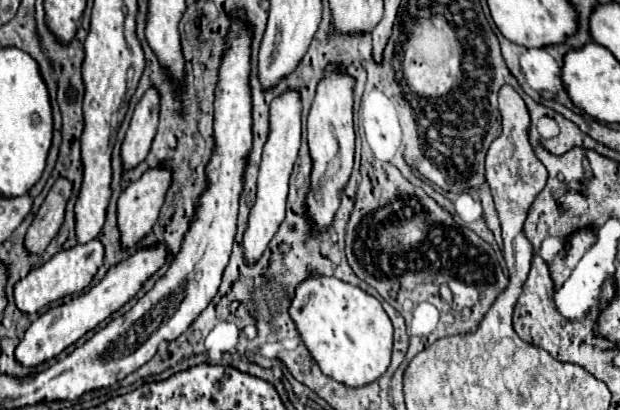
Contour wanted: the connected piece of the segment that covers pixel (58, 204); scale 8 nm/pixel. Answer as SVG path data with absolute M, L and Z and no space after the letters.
M59 178L45 202L41 204L39 212L35 214L27 234L25 234L25 248L29 254L43 254L49 242L57 236L61 224L63 224L63 214L65 214L65 204L71 196L71 182L67 178Z

